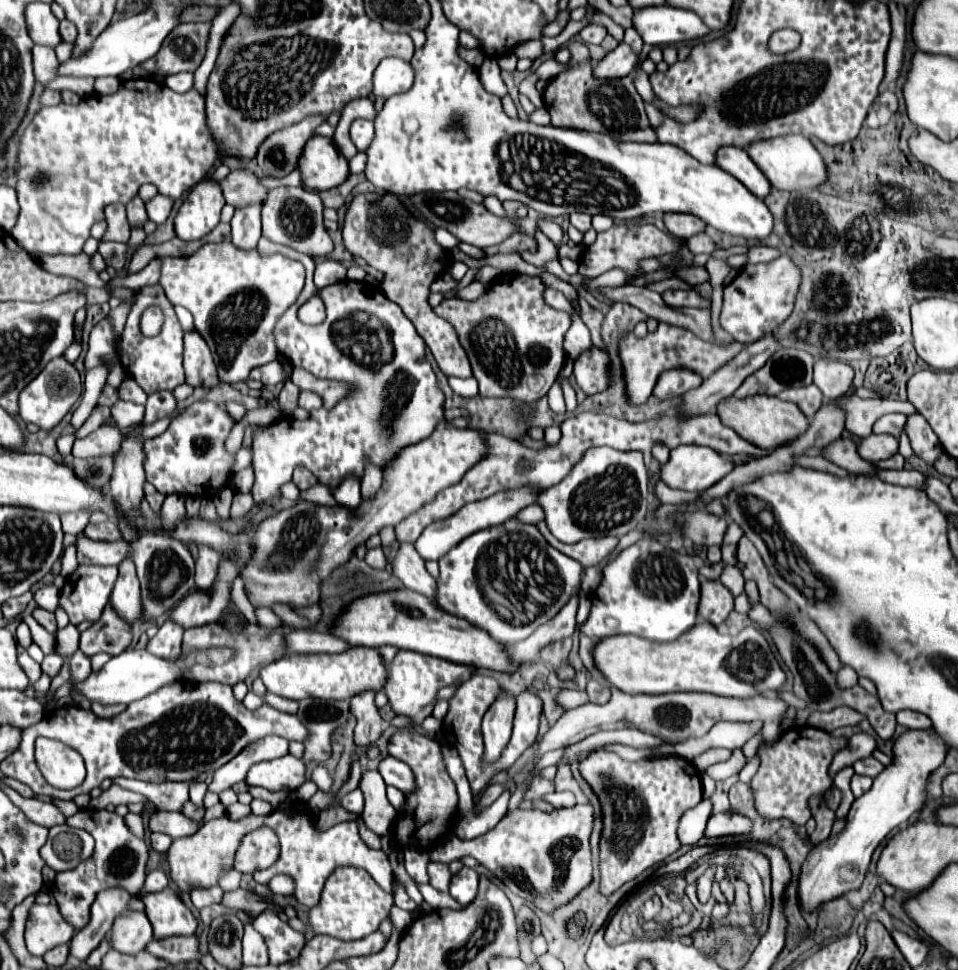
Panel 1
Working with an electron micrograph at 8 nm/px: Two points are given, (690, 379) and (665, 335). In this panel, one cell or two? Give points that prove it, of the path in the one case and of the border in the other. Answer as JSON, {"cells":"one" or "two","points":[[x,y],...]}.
{"cells":"two","points":[[652,394],[659,375],[667,369],[686,367],[687,369],[698,371],[702,378],[704,378]]}

